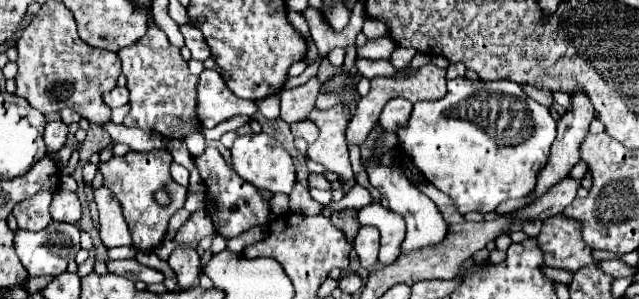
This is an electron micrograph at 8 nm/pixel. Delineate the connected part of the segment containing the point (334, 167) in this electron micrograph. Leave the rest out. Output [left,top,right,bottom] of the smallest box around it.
[308,104,354,192]

